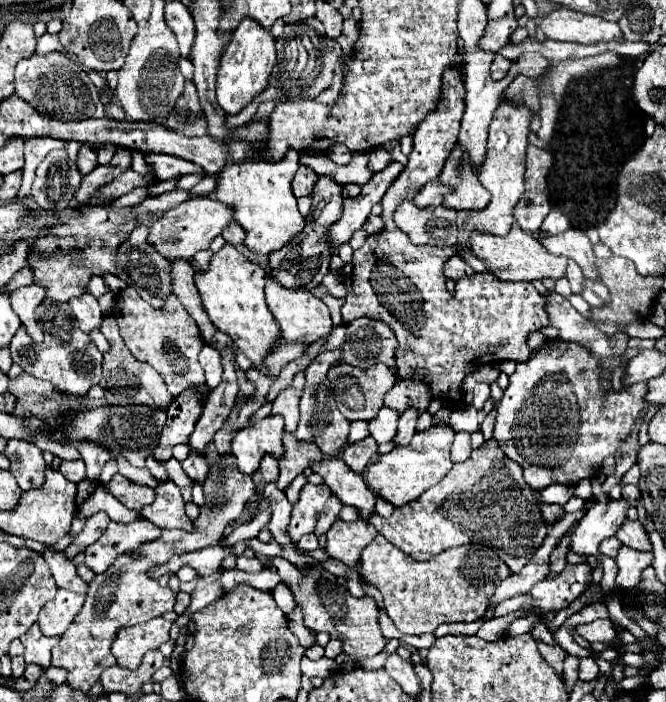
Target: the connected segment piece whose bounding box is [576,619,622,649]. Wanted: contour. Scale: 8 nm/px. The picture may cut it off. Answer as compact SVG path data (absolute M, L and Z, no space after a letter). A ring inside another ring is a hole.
M596 619L596 621L592 621L592 623L578 625L576 631L578 631L578 635L582 635L588 643L600 641L600 643L612 645L614 649L618 649L618 647L622 645L620 639L618 639L618 633L616 633L614 627L612 627L612 621L610 621L610 619Z

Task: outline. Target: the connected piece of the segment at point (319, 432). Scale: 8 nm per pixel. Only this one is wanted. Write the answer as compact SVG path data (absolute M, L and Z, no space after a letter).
M340 349L320 353L306 369L306 385L304 385L304 393L300 399L300 423L298 423L298 429L294 431L294 437L298 441L316 443L320 447L320 451L328 457L340 455L342 447L346 445L346 437L348 437L348 429L350 429L350 421L340 413L340 409L336 405L336 399L332 395L332 387L324 387L328 383L326 381L328 369L332 367L332 363L338 357L340 357Z

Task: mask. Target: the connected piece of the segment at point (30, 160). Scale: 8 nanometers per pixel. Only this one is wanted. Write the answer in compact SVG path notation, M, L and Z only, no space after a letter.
M34 137L34 139L26 141L26 145L24 145L26 165L22 169L22 185L20 185L18 197L30 197L30 187L32 187L32 181L34 181L36 167L48 155L48 151L60 149L60 147L66 147L66 143L50 139L50 137Z

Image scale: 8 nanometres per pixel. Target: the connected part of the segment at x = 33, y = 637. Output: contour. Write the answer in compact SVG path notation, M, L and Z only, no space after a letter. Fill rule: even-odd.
M32 625L20 637L20 641L26 647L26 653L24 653L26 663L40 665L42 669L48 669L50 667L50 651L58 643L58 637L46 637L46 635L40 633L38 625Z

